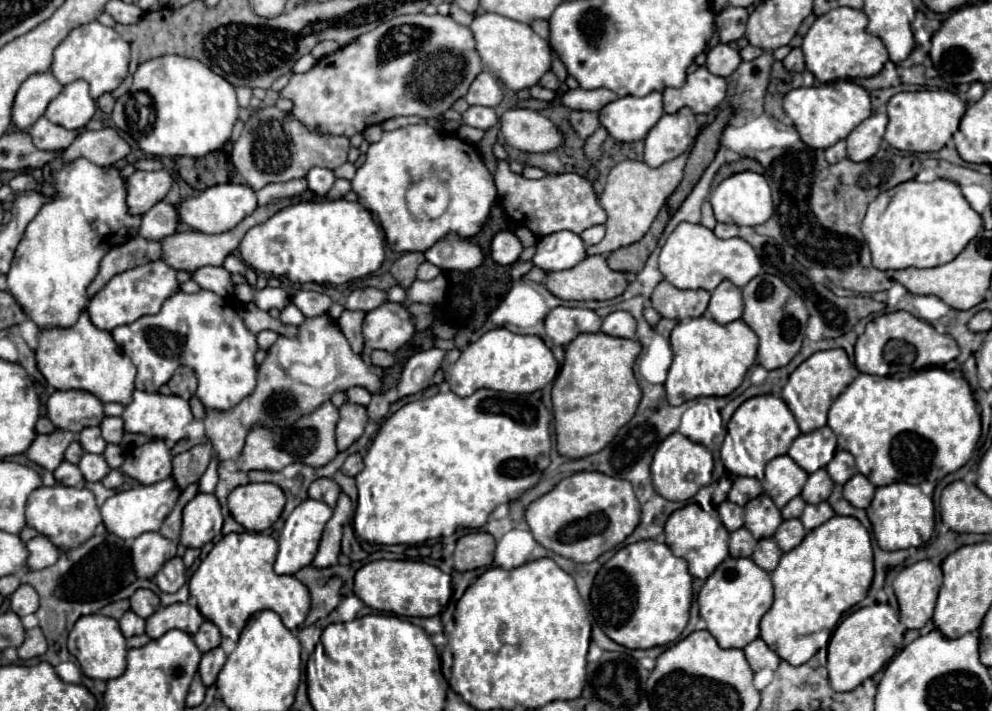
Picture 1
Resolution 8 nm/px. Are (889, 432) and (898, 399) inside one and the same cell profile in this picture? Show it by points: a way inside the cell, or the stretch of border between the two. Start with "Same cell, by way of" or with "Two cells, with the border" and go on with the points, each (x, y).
Same cell, by way of (896, 426), (887, 416)

